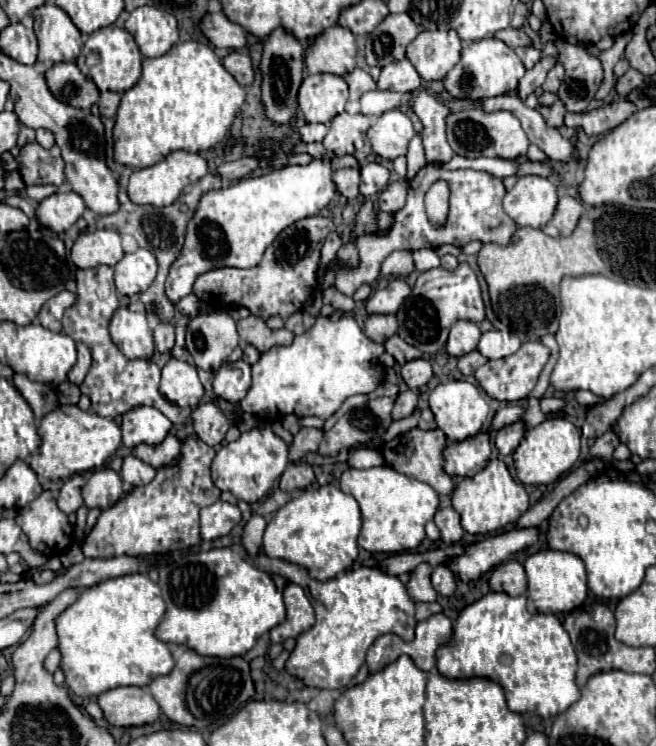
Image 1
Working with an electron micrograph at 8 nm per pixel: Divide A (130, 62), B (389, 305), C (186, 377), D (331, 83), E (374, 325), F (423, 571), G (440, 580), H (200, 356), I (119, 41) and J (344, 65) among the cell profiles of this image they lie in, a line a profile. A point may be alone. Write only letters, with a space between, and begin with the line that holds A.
A I
B
C
D
E
F
G
H
J

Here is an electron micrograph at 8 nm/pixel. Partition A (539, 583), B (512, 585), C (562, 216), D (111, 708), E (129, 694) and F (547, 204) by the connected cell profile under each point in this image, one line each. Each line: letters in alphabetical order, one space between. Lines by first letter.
A
B
C
D E
F

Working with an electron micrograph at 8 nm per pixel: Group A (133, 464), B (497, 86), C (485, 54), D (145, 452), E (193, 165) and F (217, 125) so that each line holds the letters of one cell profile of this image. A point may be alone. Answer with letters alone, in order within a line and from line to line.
A
B C
D
E
F

